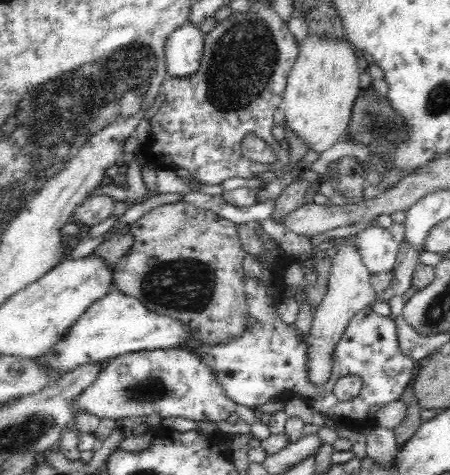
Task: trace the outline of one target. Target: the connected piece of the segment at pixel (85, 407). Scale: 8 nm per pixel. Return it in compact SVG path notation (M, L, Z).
M169 348L163 350L141 351L124 354L108 361L109 365L100 371L90 388L79 398L75 398L73 407L77 413L91 413L101 419L118 421L129 417L148 417L158 414L161 419L181 417L193 421L227 420L231 414L237 414L249 424L251 434L259 441L271 436L268 425L261 423L255 411L239 406L231 398L223 395L221 385L217 383L211 369L189 350Z

